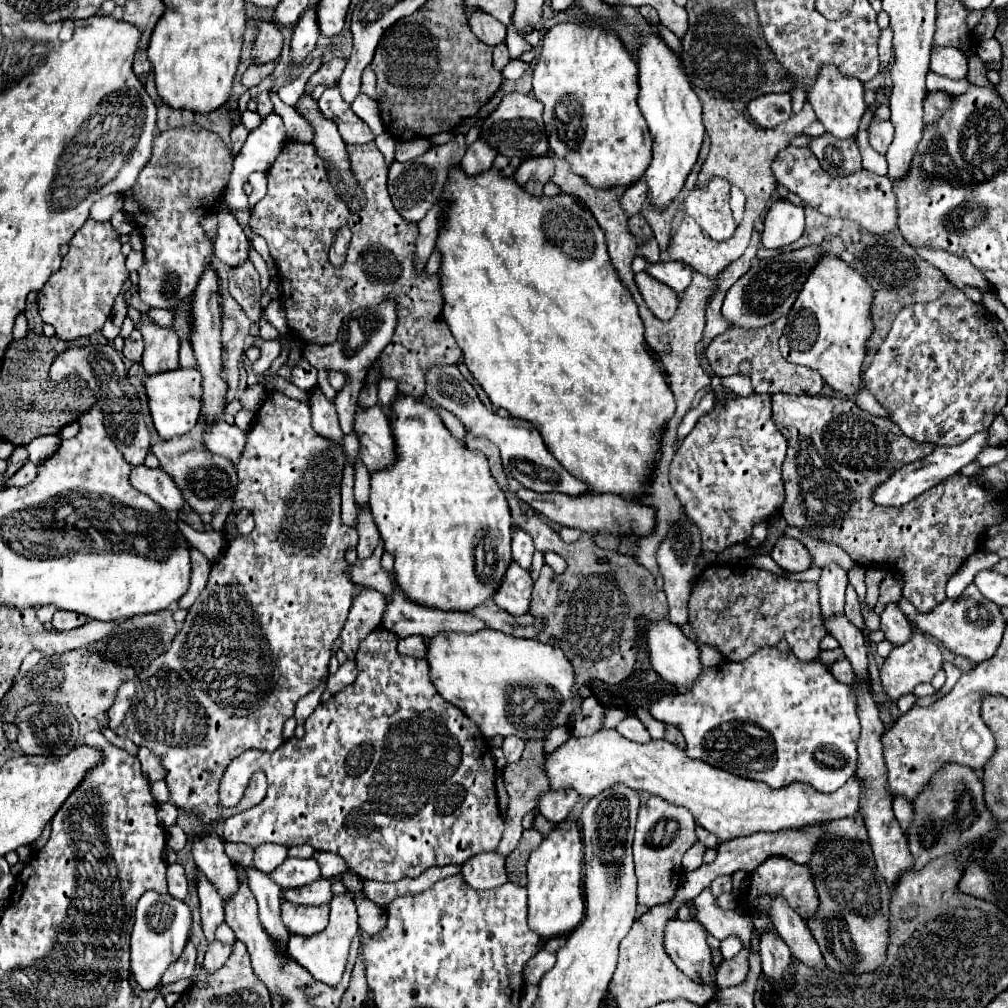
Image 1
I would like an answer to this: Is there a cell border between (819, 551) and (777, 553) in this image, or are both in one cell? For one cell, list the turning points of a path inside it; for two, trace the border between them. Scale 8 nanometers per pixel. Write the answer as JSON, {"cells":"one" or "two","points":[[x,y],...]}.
{"cells":"two","points":[[786,533],[788,536],[791,536],[792,538],[797,538],[808,549],[808,552],[810,553],[810,558],[812,559],[811,566]]}

